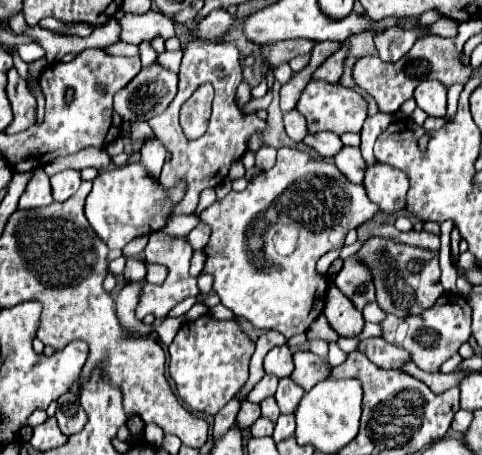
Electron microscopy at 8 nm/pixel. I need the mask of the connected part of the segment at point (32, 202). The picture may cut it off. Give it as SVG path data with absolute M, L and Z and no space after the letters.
M42 167L32 171L32 177L28 181L26 191L20 197L18 209L36 209L36 207L44 207L52 203L52 195L50 195L50 181L48 175L44 173Z

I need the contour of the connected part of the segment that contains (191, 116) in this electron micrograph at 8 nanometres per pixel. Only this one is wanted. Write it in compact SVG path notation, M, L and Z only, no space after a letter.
M200 85L196 93L182 105L180 125L188 139L198 139L200 135L204 135L210 119L212 97L214 97L214 89L210 85Z

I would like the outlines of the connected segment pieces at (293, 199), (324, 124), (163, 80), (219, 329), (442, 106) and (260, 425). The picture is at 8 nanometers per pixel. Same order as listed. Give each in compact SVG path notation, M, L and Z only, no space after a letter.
M282 147L278 149L278 159L276 159L276 165L270 169L270 171L264 171L262 175L258 175L254 181L248 183L248 187L244 191L230 191L222 201L216 201L214 205L210 205L208 209L204 209L200 213L200 221L210 225L212 229L212 235L210 235L210 241L206 245L206 263L204 263L204 269L202 269L202 275L212 275L214 277L214 285L212 285L212 291L220 295L222 299L222 305L226 305L230 311L234 311L236 317L242 317L242 319L248 319L256 329L274 329L274 331L280 331L286 339L298 335L298 333L304 333L310 323L322 313L324 309L324 297L326 297L326 287L328 287L328 281L324 275L318 275L314 269L316 269L316 261L328 253L328 251L334 251L334 249L340 249L344 245L344 237L346 237L346 231L348 229L356 229L360 227L364 221L368 221L372 215L374 215L374 203L370 203L366 199L366 191L360 187L360 185L352 185L334 165L326 163L326 161L314 161L310 159L308 153L302 153L298 149L290 149L290 147Z
M310 79L308 85L304 87L300 101L296 105L296 111L306 119L306 127L308 133L316 133L316 131L332 131L336 135L344 135L344 133L358 133L362 129L362 123L366 121L368 113L368 103L366 99L356 93L354 89L348 89L340 83L324 83L322 79Z
M158 63L142 69L124 89L114 95L114 111L124 121L136 117L152 119L172 103L178 89L178 75L162 69Z
M202 315L192 323L184 323L168 349L168 373L176 383L180 399L194 411L214 417L246 383L254 341L242 331L238 321L218 321L212 315Z
M422 81L414 91L414 99L432 117L446 115L446 87L440 81Z
M260 417L260 419L256 419L256 423L250 429L252 429L254 437L266 437L266 435L272 435L274 423L270 419L266 419L266 417Z

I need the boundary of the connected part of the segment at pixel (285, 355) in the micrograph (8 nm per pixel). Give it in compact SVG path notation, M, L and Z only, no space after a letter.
M286 345L274 347L268 351L268 355L264 357L264 371L268 375L276 375L276 377L290 377L292 373L292 353Z

